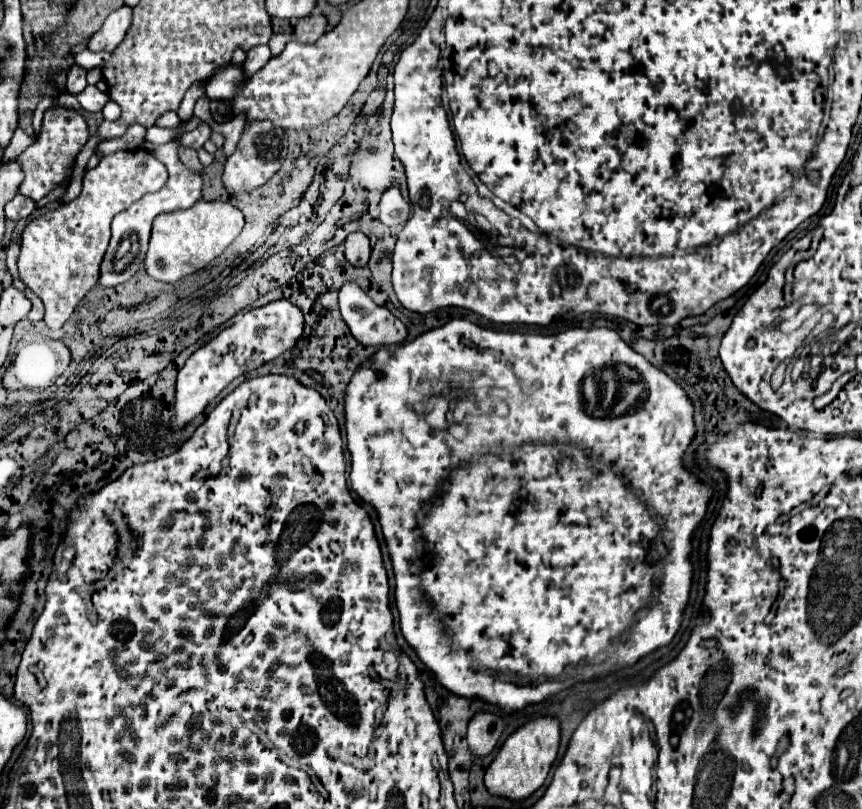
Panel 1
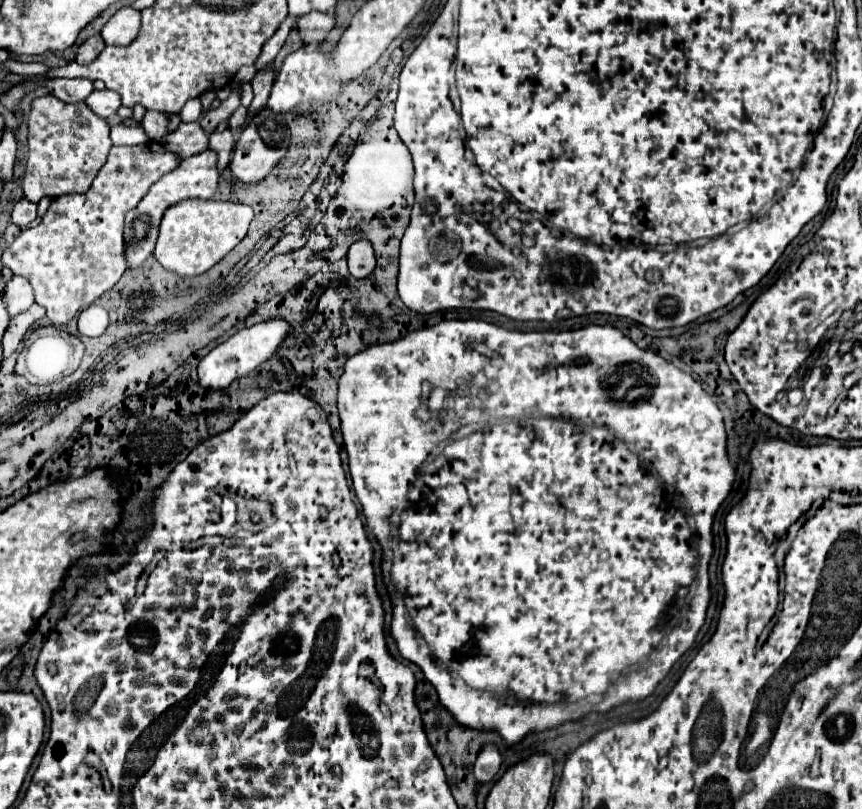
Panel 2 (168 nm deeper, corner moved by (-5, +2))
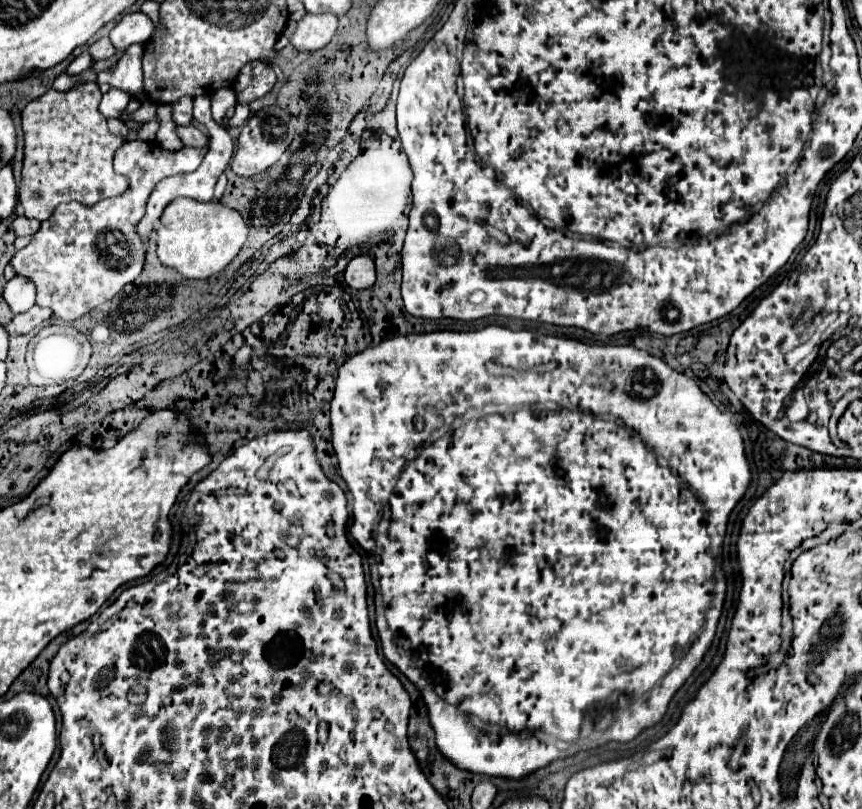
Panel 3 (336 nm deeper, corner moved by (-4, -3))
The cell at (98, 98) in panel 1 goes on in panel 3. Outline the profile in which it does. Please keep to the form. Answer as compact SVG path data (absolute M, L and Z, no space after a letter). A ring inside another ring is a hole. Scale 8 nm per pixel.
M110 89L106 95L102 95L102 103L100 103L100 113L104 115L104 117L118 117L124 109L126 109L126 105L128 105L128 101L132 99L132 95L128 93L128 91L122 91L122 89Z

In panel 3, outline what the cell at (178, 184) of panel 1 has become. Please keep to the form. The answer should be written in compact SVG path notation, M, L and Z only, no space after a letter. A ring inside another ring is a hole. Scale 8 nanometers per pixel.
M202 95L202 97L194 99L194 119L200 121L200 123L204 123L206 129L210 131L210 137L212 137L212 139L210 139L210 149L208 149L204 161L200 163L200 167L198 167L196 171L184 173L184 175L174 175L174 177L170 177L170 179L162 179L162 183L158 183L158 187L154 187L154 191L152 191L152 195L150 195L150 201L148 201L148 207L146 207L146 215L144 215L144 219L142 219L142 223L138 225L138 233L142 235L142 239L148 239L148 237L150 237L156 219L162 215L164 207L166 207L172 199L176 199L176 197L192 197L192 199L196 199L196 201L212 201L212 199L214 199L214 185L216 185L218 177L224 173L226 165L230 163L234 143L230 141L228 131L226 131L224 127L220 127L220 125L214 123L214 119L212 119L212 115L210 115L210 97L208 97L208 95L206 95L206 97Z

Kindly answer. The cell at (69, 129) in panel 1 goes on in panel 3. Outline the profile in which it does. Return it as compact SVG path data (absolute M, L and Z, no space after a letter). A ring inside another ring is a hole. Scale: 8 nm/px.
M86 83L66 93L50 89L24 107L22 129L26 145L18 199L26 217L46 221L60 203L78 201L90 207L128 189L128 179L112 167L116 149L126 141L110 133L106 117L98 111L100 99L98 85Z

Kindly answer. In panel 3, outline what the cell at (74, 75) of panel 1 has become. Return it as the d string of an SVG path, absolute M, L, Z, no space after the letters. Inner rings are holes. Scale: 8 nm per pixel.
M102 37L102 39L98 39L96 43L92 43L90 47L88 47L88 51L90 51L90 55L92 55L92 59L108 59L108 57L112 57L112 55L116 55L116 49L114 49L114 45L110 43L110 39L108 37Z

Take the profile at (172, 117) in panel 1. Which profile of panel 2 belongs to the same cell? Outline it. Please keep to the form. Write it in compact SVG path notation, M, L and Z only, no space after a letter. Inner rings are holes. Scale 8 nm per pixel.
M145 112L141 126L147 130L151 140L161 140L169 132L169 118L163 112Z

